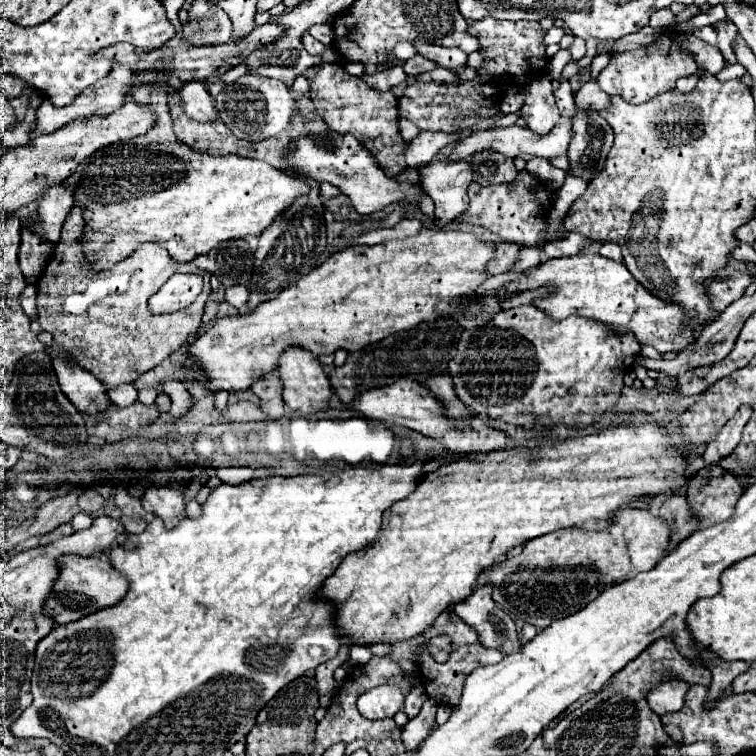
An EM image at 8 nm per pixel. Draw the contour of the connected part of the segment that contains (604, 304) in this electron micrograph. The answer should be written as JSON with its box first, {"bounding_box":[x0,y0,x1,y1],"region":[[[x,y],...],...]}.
{"bounding_box":[505,253,703,351],"region":[[[579,253],[575,257],[559,257],[541,263],[527,271],[525,277],[505,285],[509,293],[537,289],[541,285],[555,285],[557,291],[547,297],[537,297],[533,303],[543,307],[553,319],[565,319],[569,315],[589,317],[607,323],[615,333],[633,331],[641,345],[653,345],[657,351],[683,351],[697,345],[703,325],[697,317],[687,319],[689,313],[681,303],[669,303],[649,293],[623,263],[611,261],[599,253]]]}

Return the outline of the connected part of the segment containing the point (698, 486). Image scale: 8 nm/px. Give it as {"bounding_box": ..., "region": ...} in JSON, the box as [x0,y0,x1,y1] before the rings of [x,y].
{"bounding_box":[687,465,743,527],"region":[[[719,465],[703,467],[687,483],[687,501],[701,519],[701,527],[729,519],[743,489],[735,475]]]}

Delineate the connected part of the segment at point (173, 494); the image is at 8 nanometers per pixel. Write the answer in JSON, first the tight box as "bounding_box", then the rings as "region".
{"bounding_box":[143,487,187,527],"region":[[[149,487],[143,495],[143,507],[157,517],[163,517],[167,527],[175,527],[187,517],[183,491],[175,487]]]}

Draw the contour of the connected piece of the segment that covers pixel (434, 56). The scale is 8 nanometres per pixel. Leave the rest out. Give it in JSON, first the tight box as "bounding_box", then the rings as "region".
{"bounding_box":[417,45,467,69],"region":[[[417,45],[417,51],[425,57],[431,59],[443,67],[449,69],[459,69],[467,67],[467,53],[455,47],[439,47],[439,45]]]}

